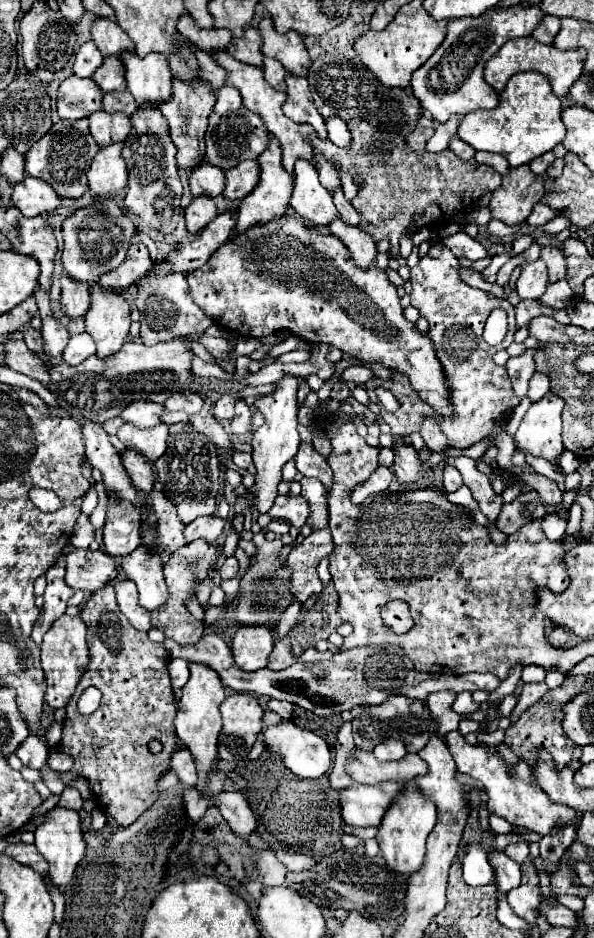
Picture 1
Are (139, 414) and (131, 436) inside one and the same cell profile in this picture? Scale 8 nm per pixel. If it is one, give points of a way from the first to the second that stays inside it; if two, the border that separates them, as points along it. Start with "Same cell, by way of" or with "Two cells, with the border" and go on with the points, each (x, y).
Two cells, with the border (125, 422), (132, 423), (133, 425), (136, 425), (138, 428), (141, 429), (150, 429), (151, 427), (155, 427), (156, 424), (162, 422)

